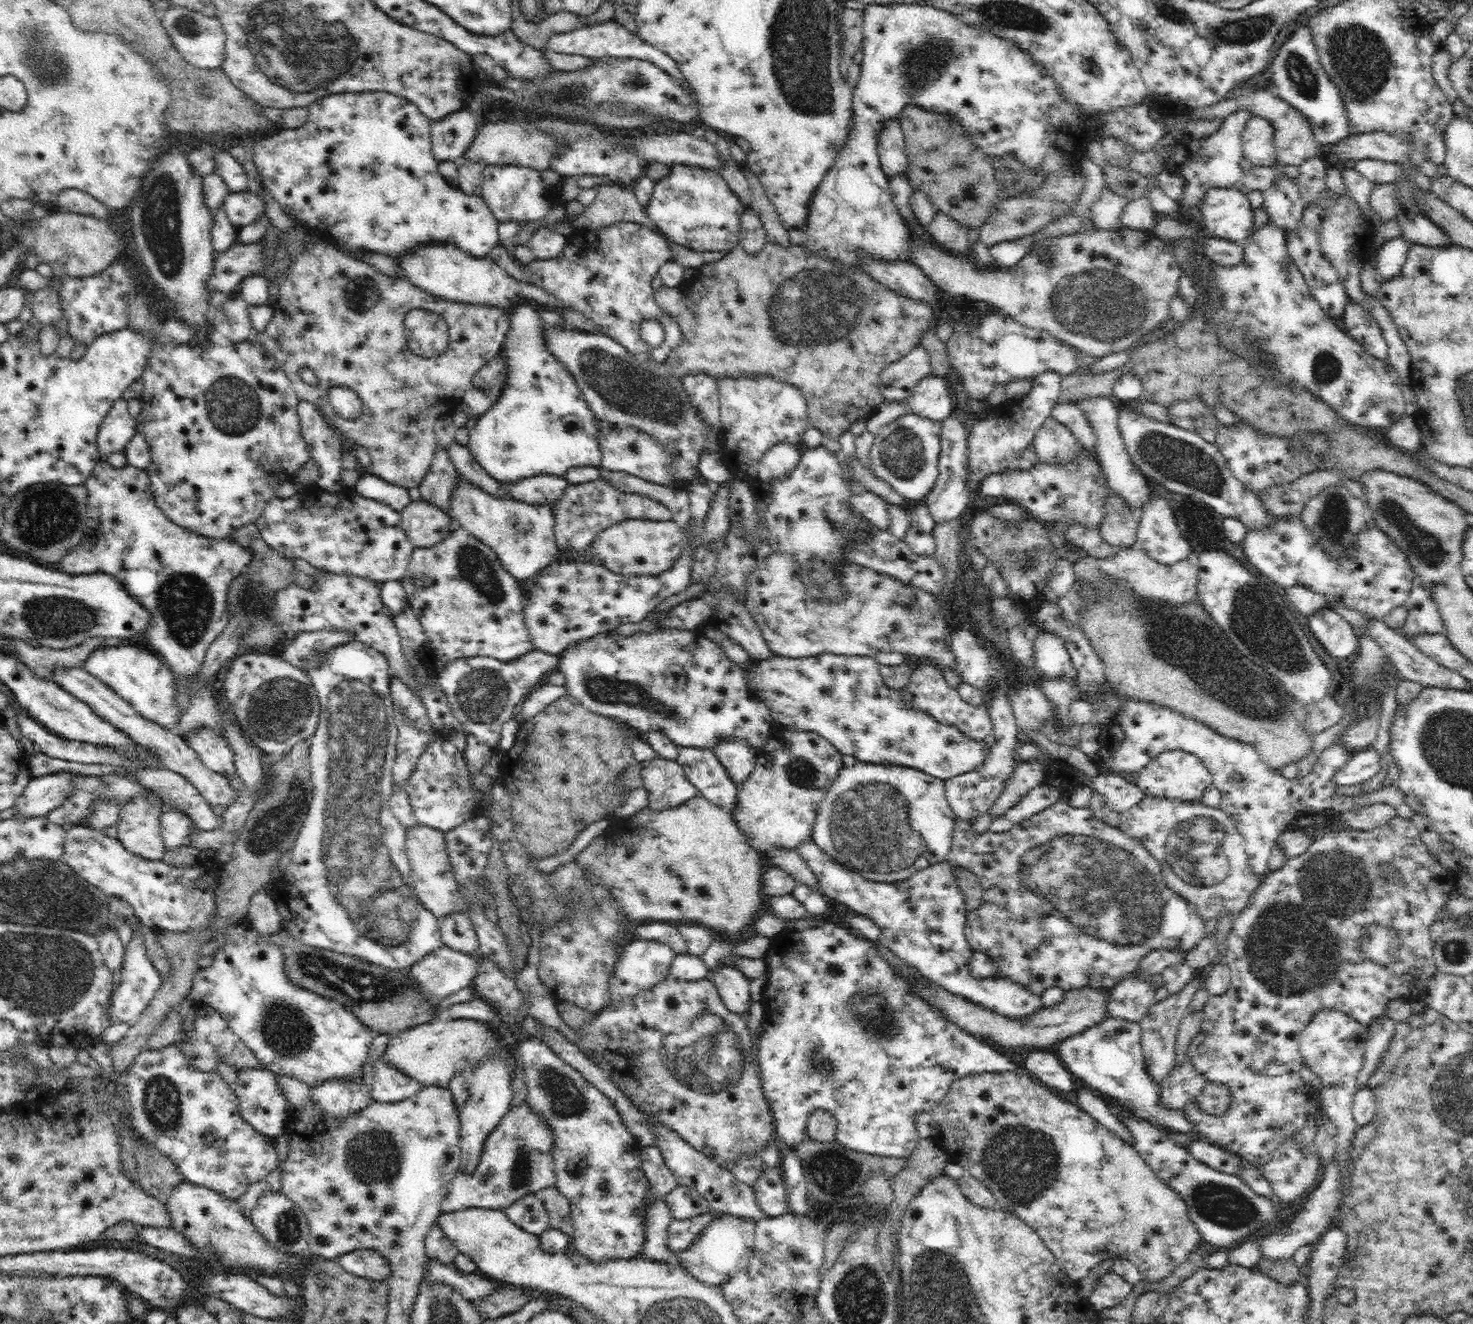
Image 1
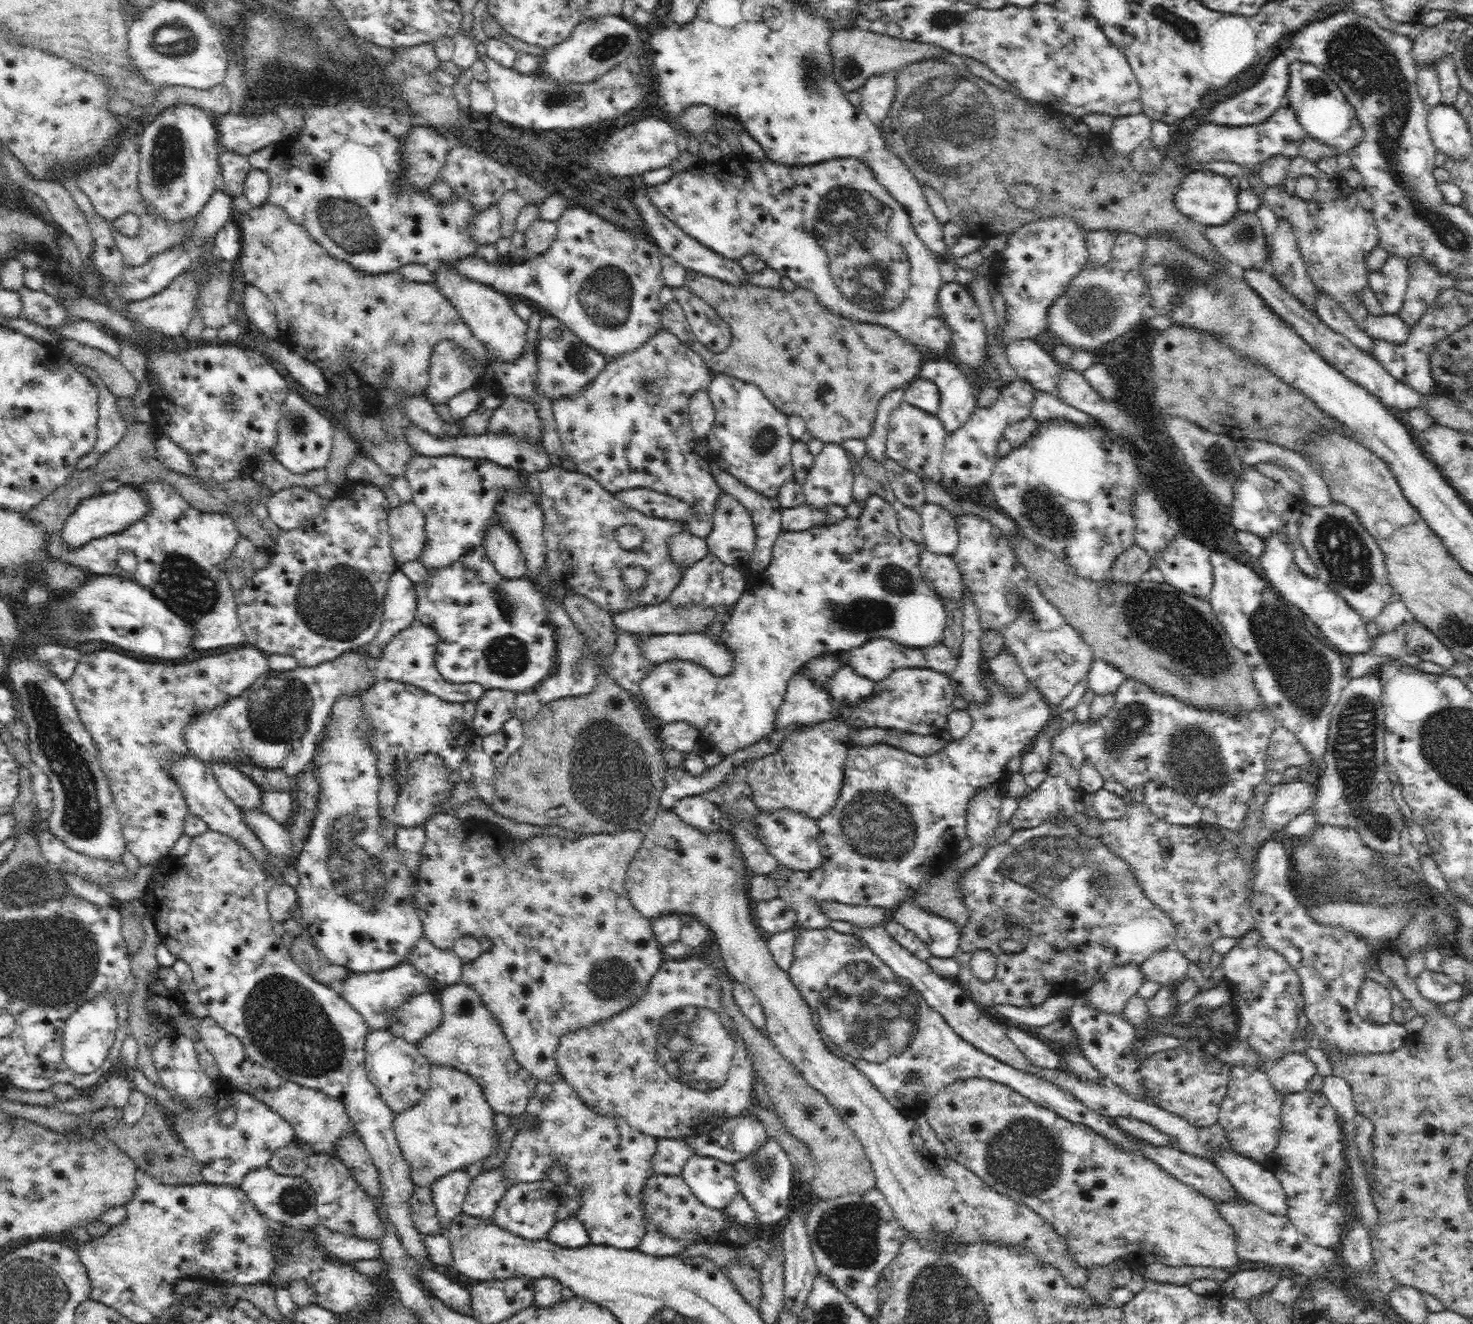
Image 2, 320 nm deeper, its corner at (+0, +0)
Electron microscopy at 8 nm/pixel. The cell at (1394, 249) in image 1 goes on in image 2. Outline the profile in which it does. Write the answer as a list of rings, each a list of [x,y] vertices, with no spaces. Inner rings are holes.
[[[1390,255],[1378,270],[1369,272],[1369,286],[1382,305],[1384,315],[1396,315],[1402,309],[1409,271],[1406,260]]]

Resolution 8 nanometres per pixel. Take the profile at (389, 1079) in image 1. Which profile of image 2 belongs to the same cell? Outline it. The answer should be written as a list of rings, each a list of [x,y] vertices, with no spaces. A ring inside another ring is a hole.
[[[386,1029],[373,1030],[365,1042],[365,1069],[382,1100],[395,1114],[416,1106],[428,1090],[432,1064],[420,1054],[417,1044],[394,1036]]]

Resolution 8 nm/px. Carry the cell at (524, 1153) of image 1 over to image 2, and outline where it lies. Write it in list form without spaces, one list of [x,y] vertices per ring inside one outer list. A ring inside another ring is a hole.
[[[503,1165],[491,1171],[482,1171],[469,1184],[463,1212],[476,1218],[490,1219],[494,1216],[498,1201],[511,1184],[504,1174]]]

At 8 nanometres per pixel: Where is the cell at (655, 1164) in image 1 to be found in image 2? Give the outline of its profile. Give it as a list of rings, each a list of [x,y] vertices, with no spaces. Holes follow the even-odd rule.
[[[659,1138],[651,1162],[652,1170],[654,1173],[682,1175],[682,1166],[692,1155],[694,1151],[684,1139]]]

